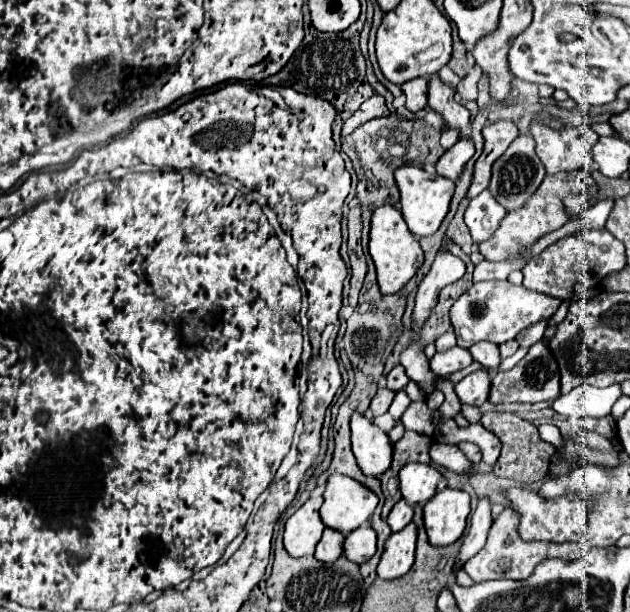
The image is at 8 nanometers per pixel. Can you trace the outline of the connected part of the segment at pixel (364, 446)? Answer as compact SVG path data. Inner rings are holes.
M353 413L351 417L351 445L359 469L365 475L379 477L389 469L393 455L391 441L383 429L365 419L361 413Z

